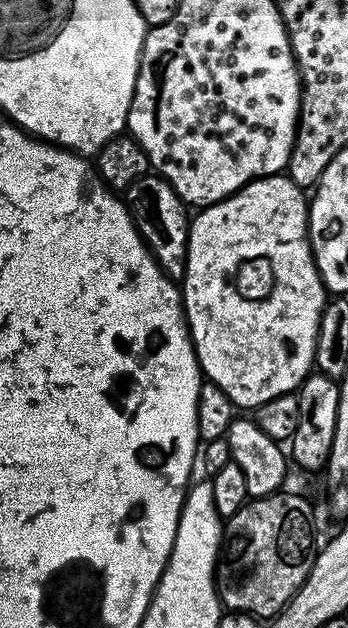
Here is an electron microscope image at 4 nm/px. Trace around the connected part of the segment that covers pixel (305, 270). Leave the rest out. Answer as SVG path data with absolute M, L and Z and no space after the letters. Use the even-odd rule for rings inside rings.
M287 174L261 176L245 184L240 191L224 200L207 205L200 216L200 252L196 260L197 276L188 276L182 280L182 303L184 319L188 321L188 331L192 333L192 345L200 363L200 371L211 383L216 384L232 399L237 409L255 410L259 404L287 392L296 392L308 379L314 368L316 358L316 335L320 325L320 315L326 303L326 289L320 280L320 271L316 268L316 258L312 254L312 245L308 242L308 202L305 189L299 188Z

